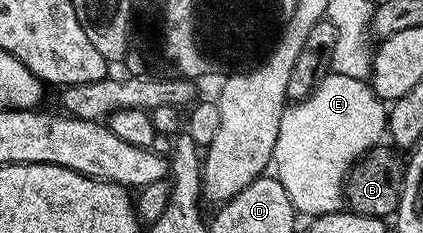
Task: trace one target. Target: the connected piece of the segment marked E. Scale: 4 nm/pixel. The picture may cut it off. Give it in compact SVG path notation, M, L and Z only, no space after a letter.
M330 73L315 86L309 97L283 108L281 129L277 129L273 175L285 185L285 193L289 193L289 201L293 201L300 216L333 213L344 206L347 173L358 159L380 142L379 134L382 136L387 130L388 110L388 104L375 95L367 79Z

